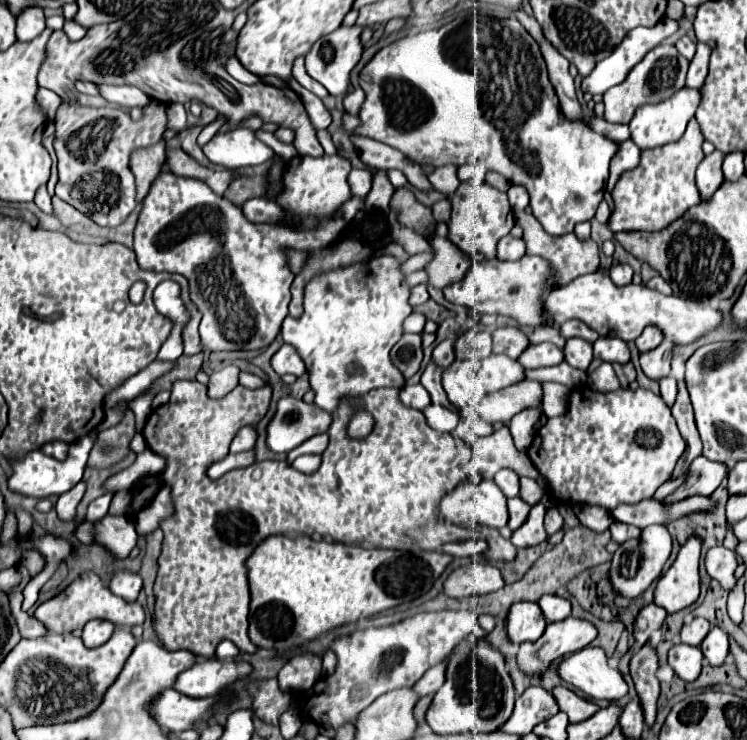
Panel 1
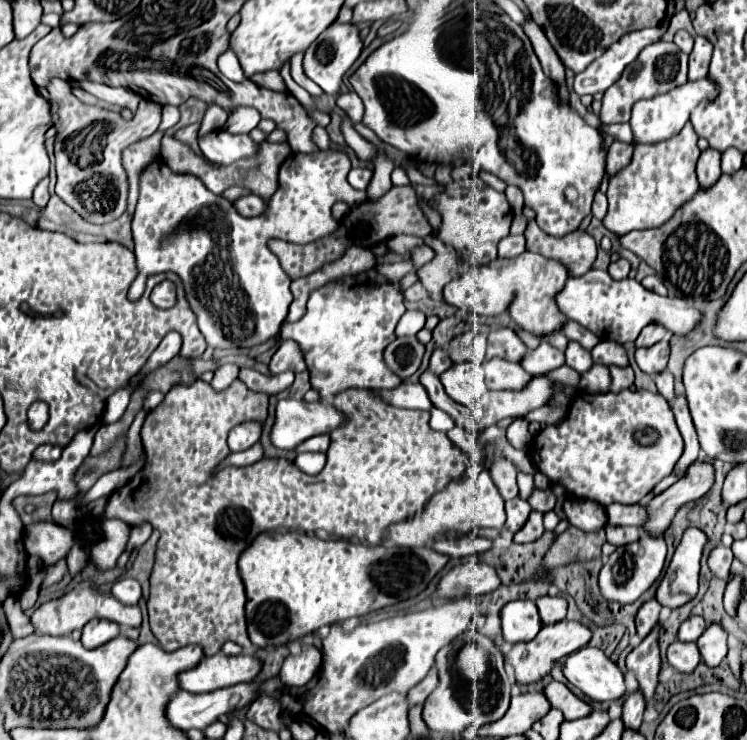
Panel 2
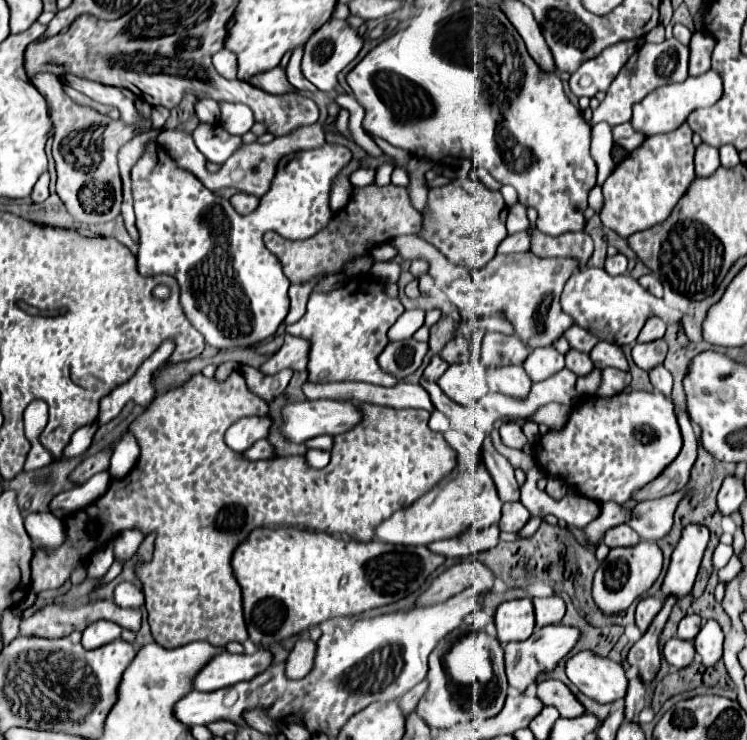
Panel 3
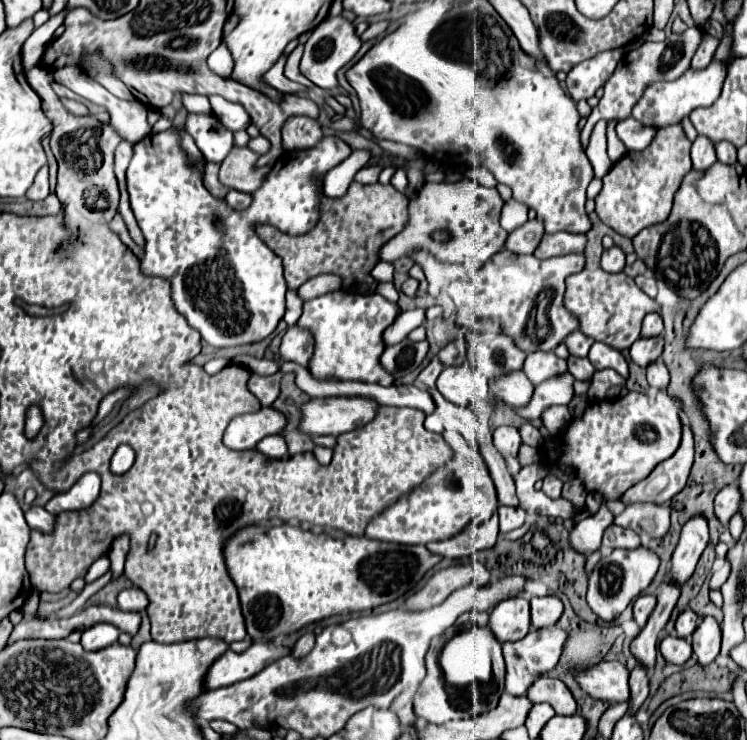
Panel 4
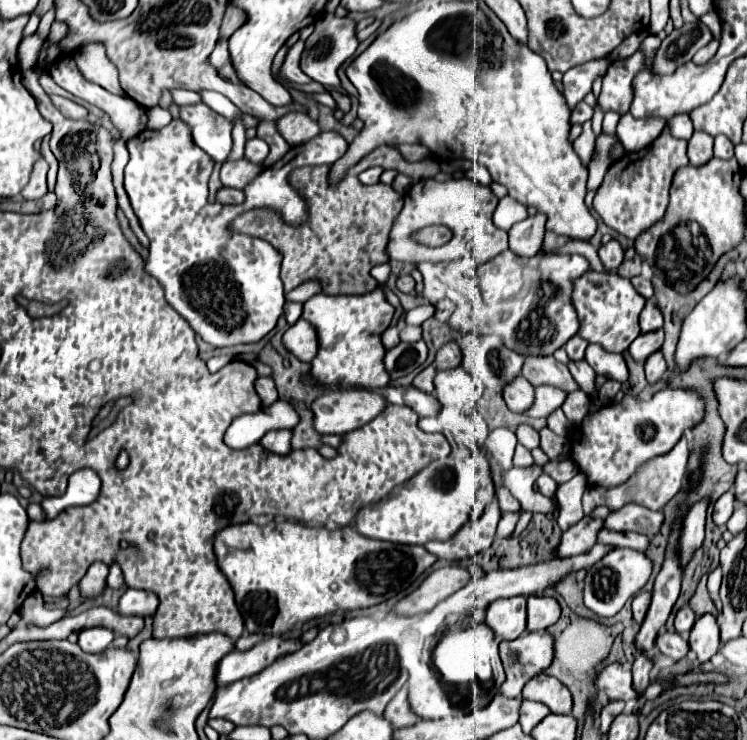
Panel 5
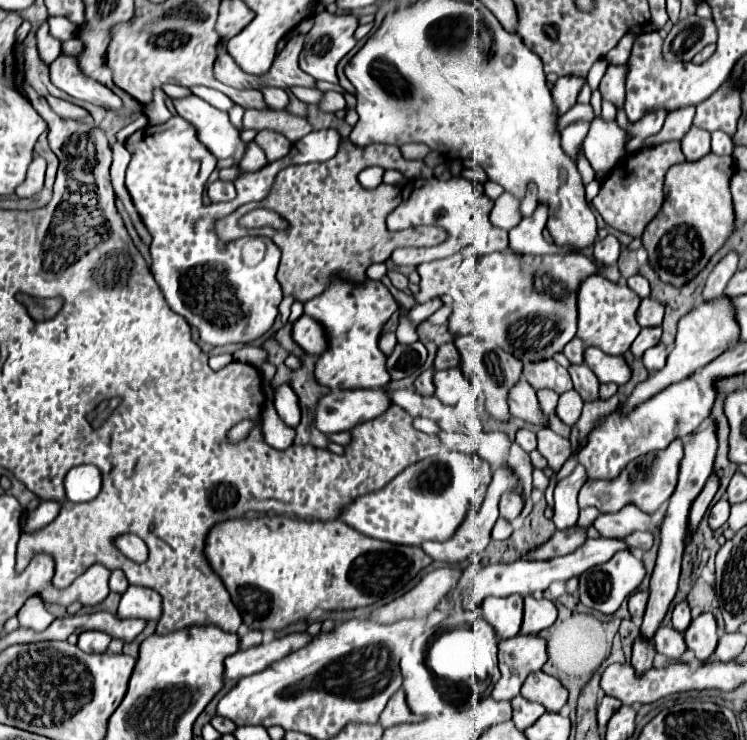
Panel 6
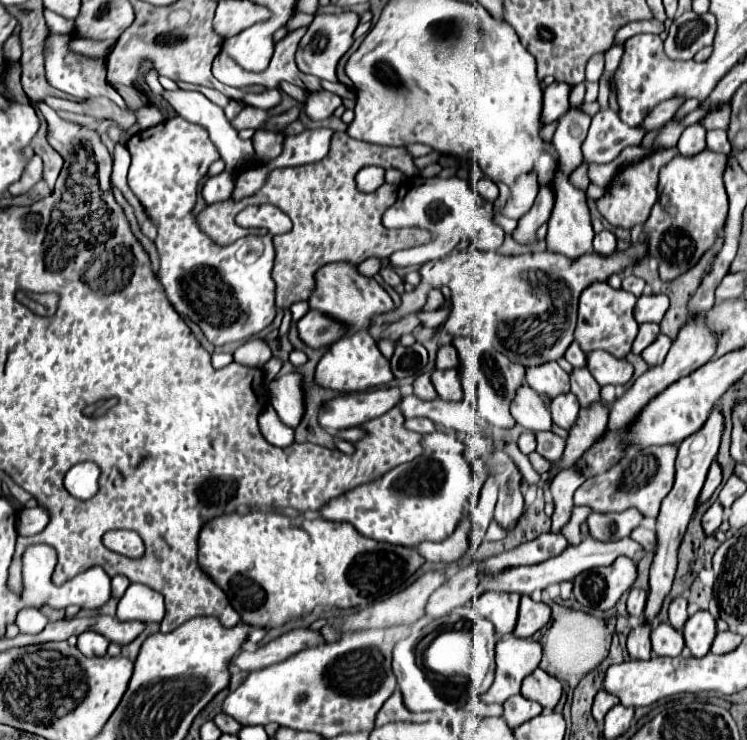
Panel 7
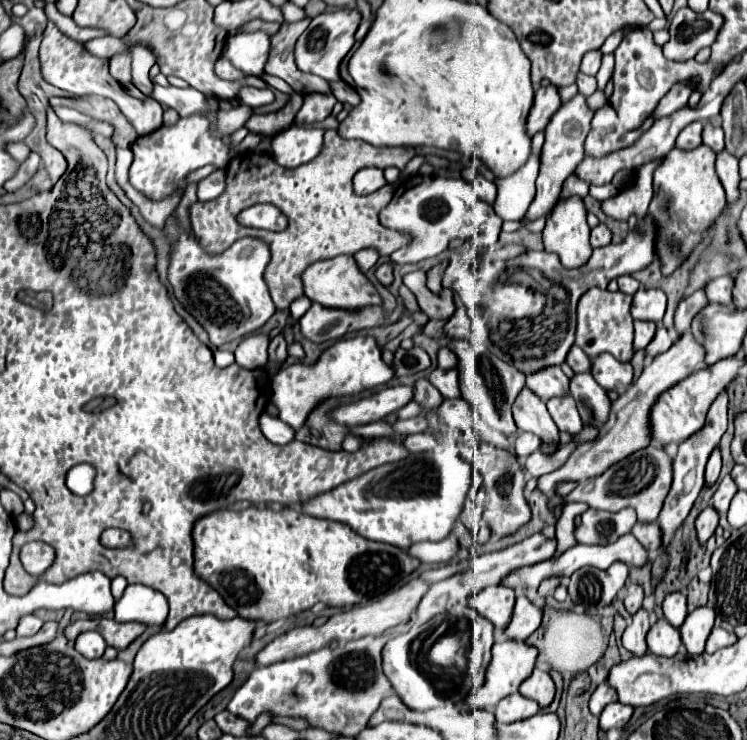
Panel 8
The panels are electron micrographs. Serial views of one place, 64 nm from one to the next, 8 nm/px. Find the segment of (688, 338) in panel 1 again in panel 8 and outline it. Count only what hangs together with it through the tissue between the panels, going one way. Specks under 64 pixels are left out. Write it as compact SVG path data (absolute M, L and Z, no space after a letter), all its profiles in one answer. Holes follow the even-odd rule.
M588 290L578 302L578 328L576 328L576 346L580 346L592 360L608 352L620 362L630 362L634 356L634 326L630 316L632 296L622 292L608 292L608 290Z

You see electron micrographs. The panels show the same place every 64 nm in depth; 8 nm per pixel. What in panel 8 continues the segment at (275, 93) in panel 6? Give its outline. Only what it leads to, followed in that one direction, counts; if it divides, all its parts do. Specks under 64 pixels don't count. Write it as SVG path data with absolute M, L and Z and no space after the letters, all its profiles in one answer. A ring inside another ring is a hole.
M243 87L238 96L238 104L246 104L250 108L256 108L256 106L264 106L264 104L270 104L274 100L274 94L270 88L263 90L254 87Z

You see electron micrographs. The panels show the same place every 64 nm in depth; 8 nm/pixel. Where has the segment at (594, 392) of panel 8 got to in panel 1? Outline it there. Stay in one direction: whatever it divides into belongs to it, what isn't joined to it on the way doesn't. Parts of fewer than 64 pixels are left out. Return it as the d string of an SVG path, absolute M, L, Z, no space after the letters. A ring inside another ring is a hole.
M570 338L564 346L564 360L578 370L588 370L592 362L592 346L580 338Z

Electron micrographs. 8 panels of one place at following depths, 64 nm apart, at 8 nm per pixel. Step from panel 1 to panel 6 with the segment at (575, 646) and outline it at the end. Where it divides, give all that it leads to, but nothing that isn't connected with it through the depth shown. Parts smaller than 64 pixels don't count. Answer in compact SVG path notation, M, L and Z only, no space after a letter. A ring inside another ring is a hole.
M512 636L498 642L500 680L494 684L490 698L512 700L520 694L524 678L542 670L546 660L546 644L540 636Z

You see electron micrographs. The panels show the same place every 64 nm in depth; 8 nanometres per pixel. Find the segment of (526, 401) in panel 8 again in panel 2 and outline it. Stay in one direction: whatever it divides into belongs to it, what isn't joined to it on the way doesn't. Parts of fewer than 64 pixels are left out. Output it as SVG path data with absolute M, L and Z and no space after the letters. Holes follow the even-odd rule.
M492 358L484 362L486 370L486 386L490 390L522 390L532 376L524 372L524 368L516 362Z

